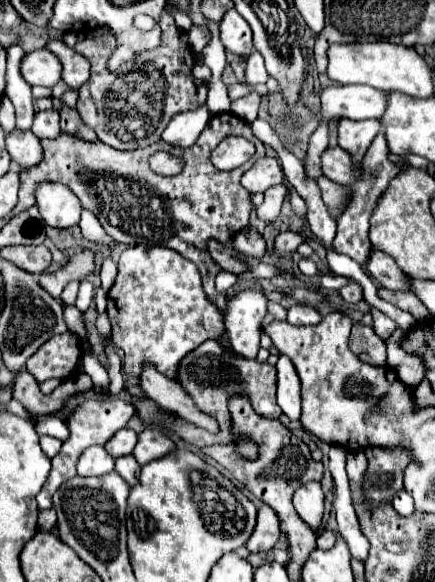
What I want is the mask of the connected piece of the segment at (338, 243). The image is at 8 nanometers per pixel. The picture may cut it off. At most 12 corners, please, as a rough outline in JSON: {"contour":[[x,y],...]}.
{"contour":[[380,132],[336,218],[334,252],[360,266],[370,256],[368,220],[398,174]]}

